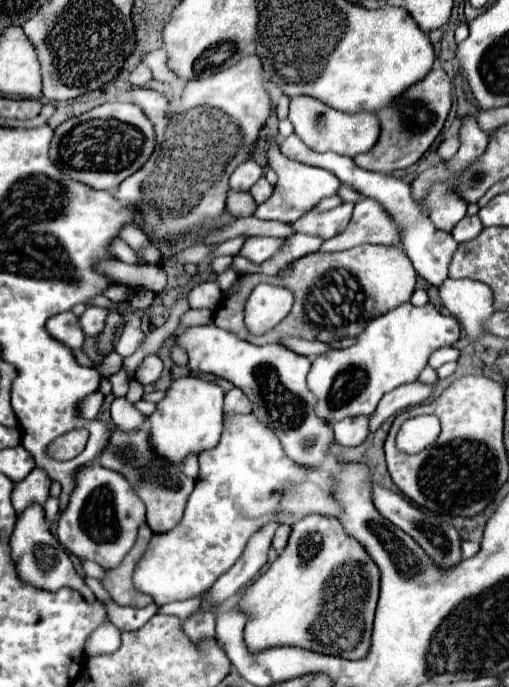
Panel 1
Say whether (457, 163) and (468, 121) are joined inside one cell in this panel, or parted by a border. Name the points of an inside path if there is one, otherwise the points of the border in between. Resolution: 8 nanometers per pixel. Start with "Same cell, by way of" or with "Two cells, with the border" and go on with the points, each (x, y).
Same cell, by way of (460, 160)

